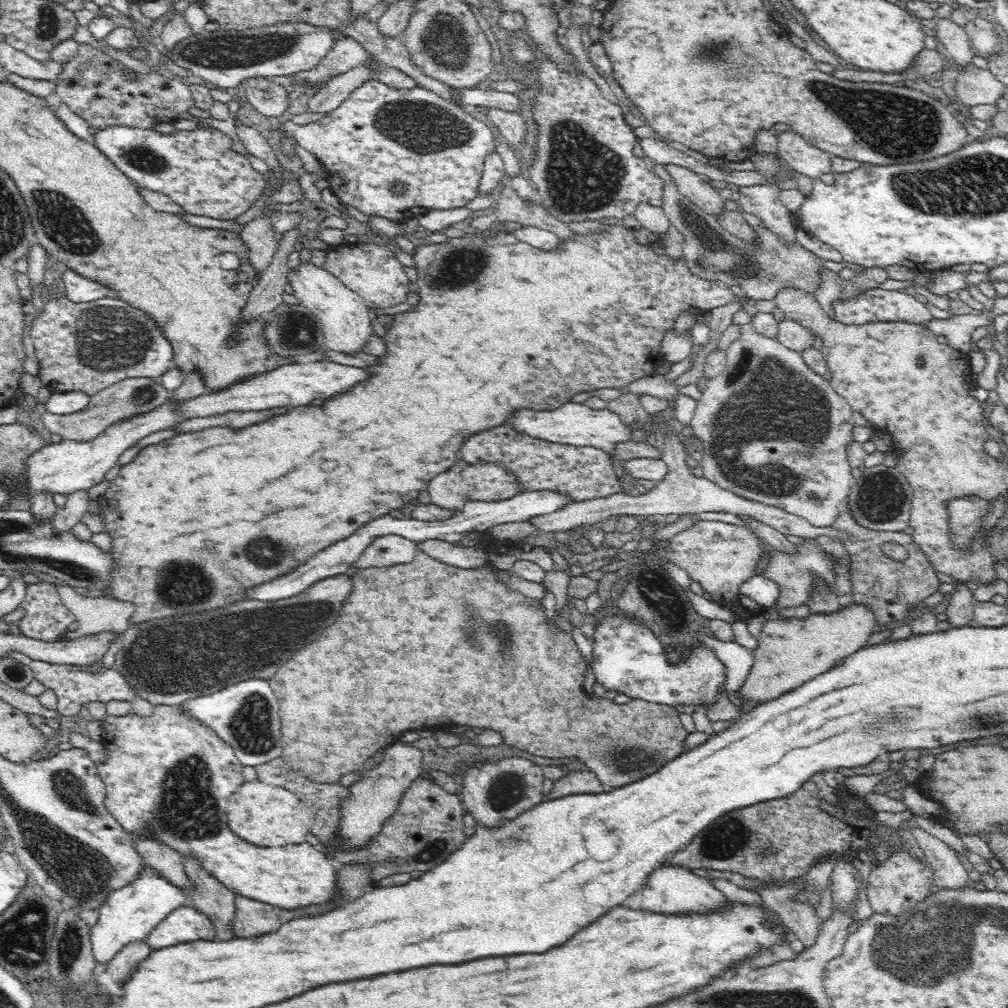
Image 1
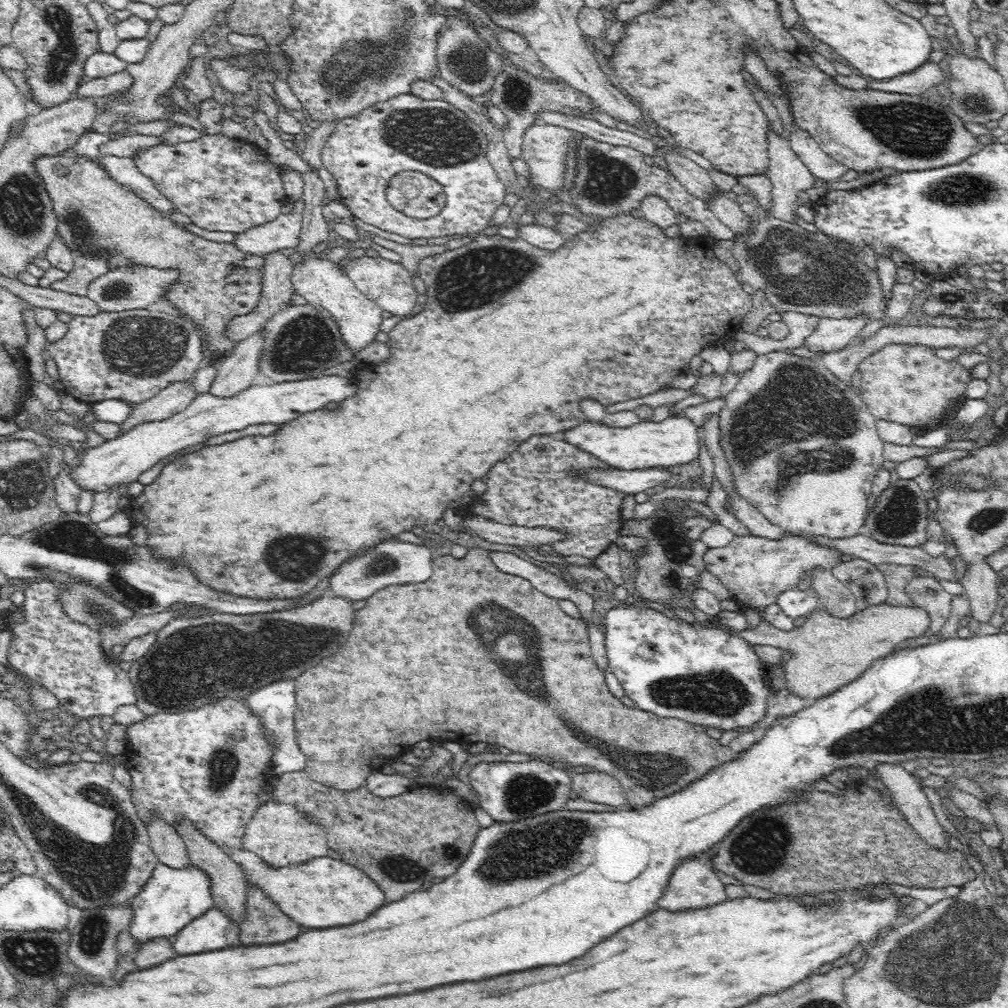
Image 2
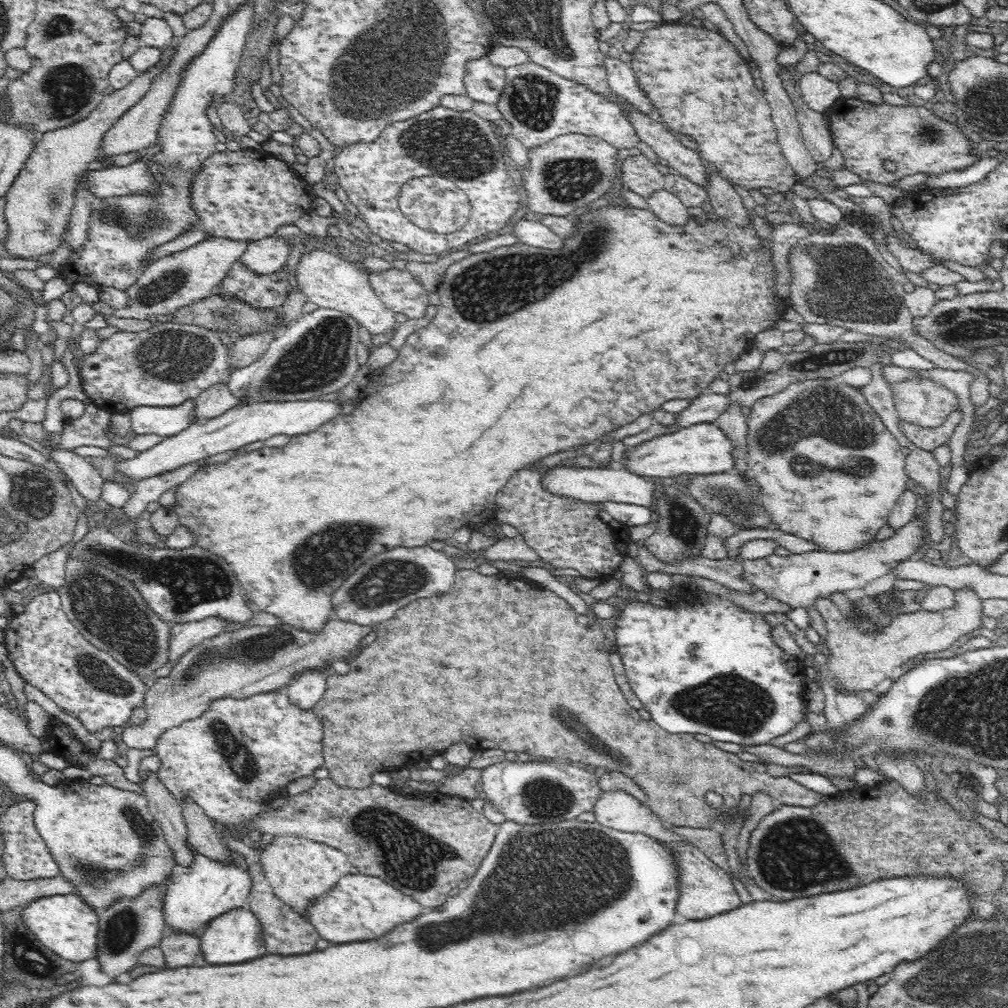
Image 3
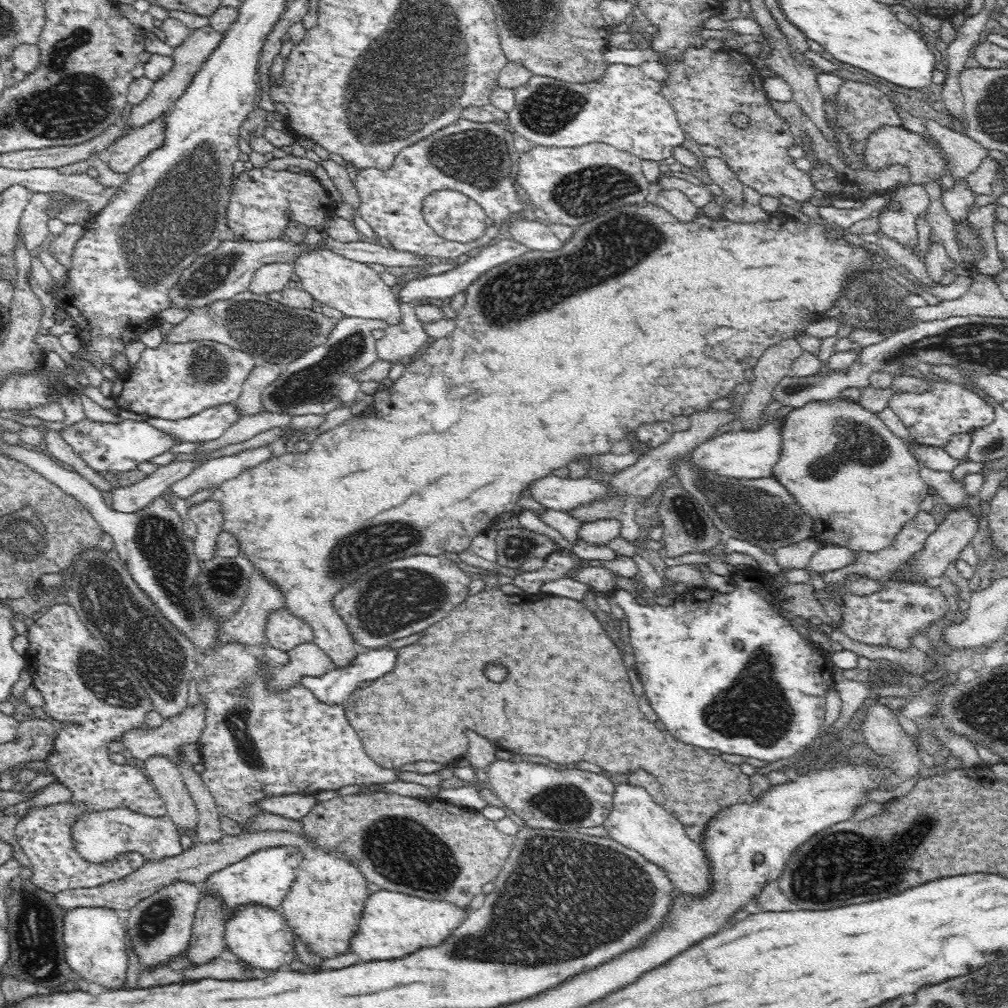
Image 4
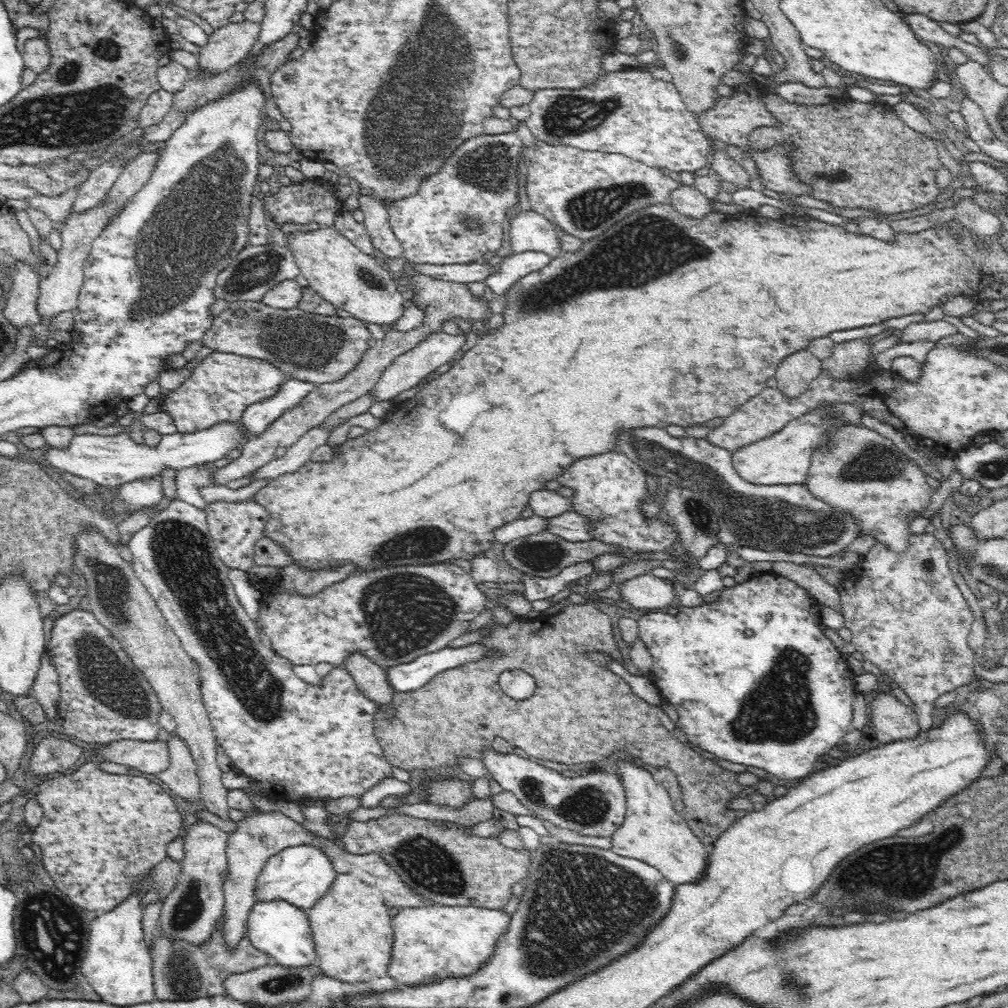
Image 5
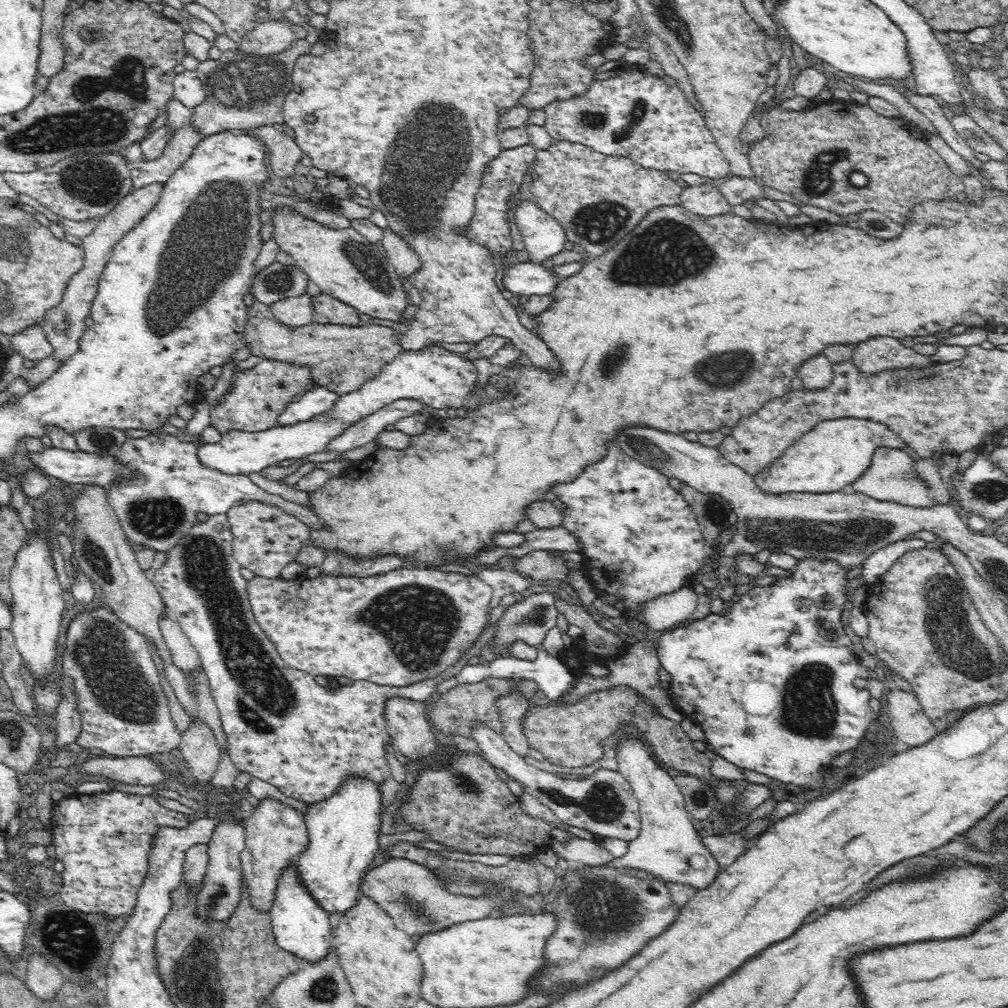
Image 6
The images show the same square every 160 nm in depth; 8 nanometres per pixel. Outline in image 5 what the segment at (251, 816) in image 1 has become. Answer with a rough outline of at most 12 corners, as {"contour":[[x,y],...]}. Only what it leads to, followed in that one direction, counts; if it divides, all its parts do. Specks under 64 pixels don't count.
{"contour":[[350,873],[304,910],[317,966],[342,983],[390,977],[378,889]]}

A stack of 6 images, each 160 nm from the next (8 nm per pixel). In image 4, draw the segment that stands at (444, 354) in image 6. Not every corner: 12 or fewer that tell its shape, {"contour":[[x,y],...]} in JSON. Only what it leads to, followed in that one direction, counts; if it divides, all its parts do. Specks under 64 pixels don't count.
{"contour":[[86,419],[59,430],[103,474],[184,443],[150,423]]}

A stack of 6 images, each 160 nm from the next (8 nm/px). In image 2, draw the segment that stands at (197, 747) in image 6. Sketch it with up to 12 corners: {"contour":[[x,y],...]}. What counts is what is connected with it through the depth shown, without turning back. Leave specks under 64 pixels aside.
{"contour":[[161,818],[145,826],[159,863],[190,867],[181,836]]}

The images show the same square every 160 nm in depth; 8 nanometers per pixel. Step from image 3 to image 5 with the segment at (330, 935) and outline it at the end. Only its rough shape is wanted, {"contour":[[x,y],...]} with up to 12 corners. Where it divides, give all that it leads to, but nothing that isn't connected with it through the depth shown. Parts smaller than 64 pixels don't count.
{"contour":[[388,907],[390,974],[418,986],[486,968],[502,909]]}

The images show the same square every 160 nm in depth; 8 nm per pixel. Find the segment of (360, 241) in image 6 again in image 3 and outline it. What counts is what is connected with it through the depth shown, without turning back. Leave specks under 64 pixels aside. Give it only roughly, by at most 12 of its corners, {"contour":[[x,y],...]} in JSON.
{"contour":[[324,249],[303,252],[294,278],[307,301],[372,334],[394,312],[364,268]]}

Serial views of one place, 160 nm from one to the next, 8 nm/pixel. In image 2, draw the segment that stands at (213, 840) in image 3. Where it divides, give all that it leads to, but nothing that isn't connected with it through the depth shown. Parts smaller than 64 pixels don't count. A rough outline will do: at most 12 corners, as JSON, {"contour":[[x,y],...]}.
{"contour":[[187,820],[176,830],[191,866],[207,874],[213,906],[245,917],[248,884],[237,864]]}

